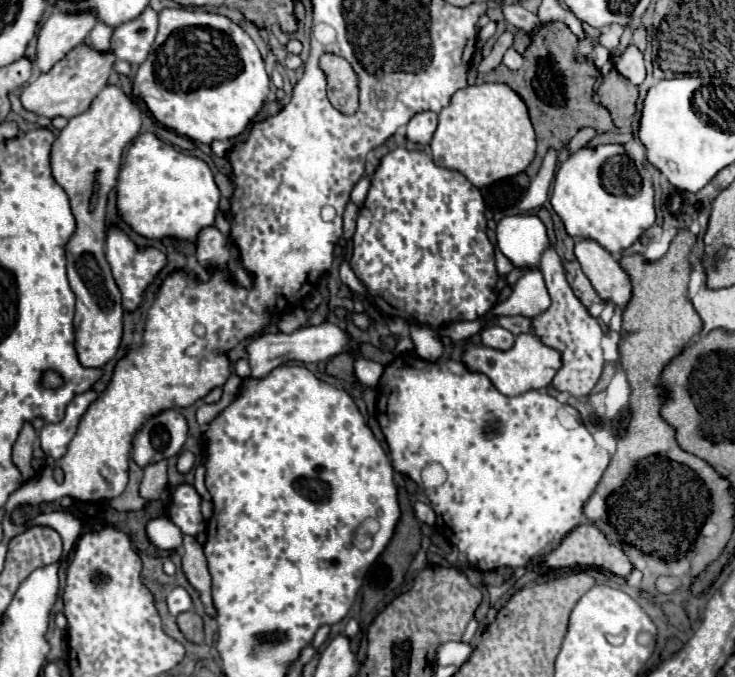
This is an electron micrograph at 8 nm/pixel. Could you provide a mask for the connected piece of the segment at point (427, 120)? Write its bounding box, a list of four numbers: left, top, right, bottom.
[406,111,438,145]

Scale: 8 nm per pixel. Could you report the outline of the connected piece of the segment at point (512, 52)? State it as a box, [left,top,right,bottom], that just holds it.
[502,47,524,69]

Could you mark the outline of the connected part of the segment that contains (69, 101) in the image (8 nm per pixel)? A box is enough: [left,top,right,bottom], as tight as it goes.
[20,43,116,119]

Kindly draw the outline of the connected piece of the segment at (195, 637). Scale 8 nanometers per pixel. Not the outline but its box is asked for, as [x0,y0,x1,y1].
[176,611,204,643]

